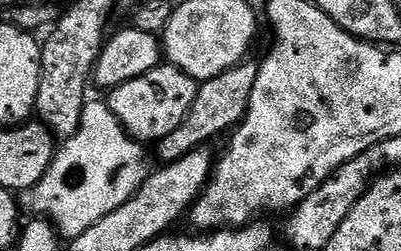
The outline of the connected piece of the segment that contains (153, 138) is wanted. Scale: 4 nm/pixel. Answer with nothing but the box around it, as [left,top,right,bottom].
[107,62,198,142]

